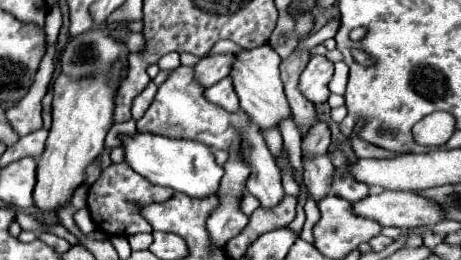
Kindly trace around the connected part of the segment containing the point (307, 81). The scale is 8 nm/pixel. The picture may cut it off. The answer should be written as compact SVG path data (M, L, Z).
M313 55L309 65L299 77L299 89L311 99L311 103L323 103L329 97L329 81L333 75L333 63L323 55Z

